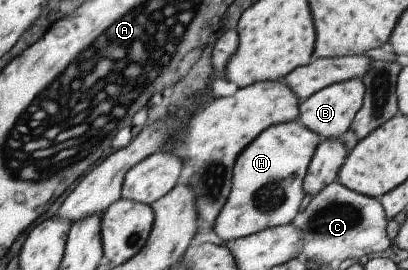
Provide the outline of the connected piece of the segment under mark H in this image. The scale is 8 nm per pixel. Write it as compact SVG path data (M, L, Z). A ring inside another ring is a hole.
M292 120L268 126L238 154L232 168L229 194L212 223L214 233L223 243L291 223L304 195L302 178L316 146L323 140Z

